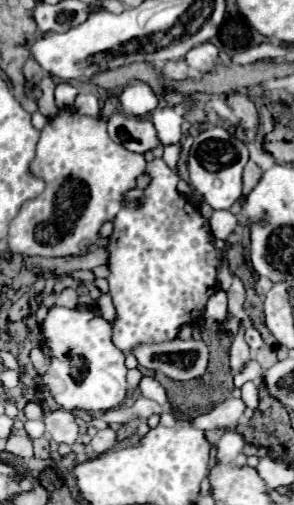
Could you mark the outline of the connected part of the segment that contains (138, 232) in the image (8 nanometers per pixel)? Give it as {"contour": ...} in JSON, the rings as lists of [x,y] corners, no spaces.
{"contour":[[[162,159],[148,163],[146,171],[152,181],[146,189],[144,199],[136,207],[124,207],[114,219],[114,233],[108,243],[110,251],[110,297],[114,301],[118,321],[114,323],[112,341],[122,353],[130,353],[140,343],[162,343],[172,341],[184,323],[200,319],[206,301],[218,291],[216,271],[220,267],[220,253],[212,245],[212,233],[206,227],[204,217],[192,205],[190,199],[176,191],[180,177],[168,169]]]}

